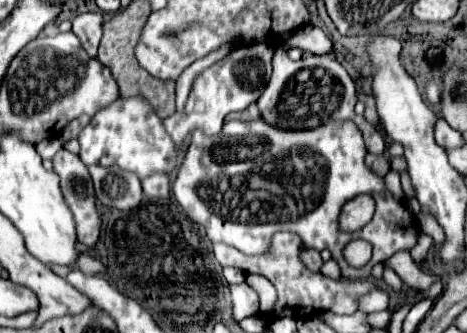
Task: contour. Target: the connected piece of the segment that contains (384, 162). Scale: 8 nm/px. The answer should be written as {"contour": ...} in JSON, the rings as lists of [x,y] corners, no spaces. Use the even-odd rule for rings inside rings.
{"contour":[[[368,153],[365,158],[365,163],[369,168],[373,168],[373,172],[377,172],[377,174],[381,174],[381,176],[385,176],[385,174],[391,170],[389,158],[387,158],[385,154],[372,155]]]}

